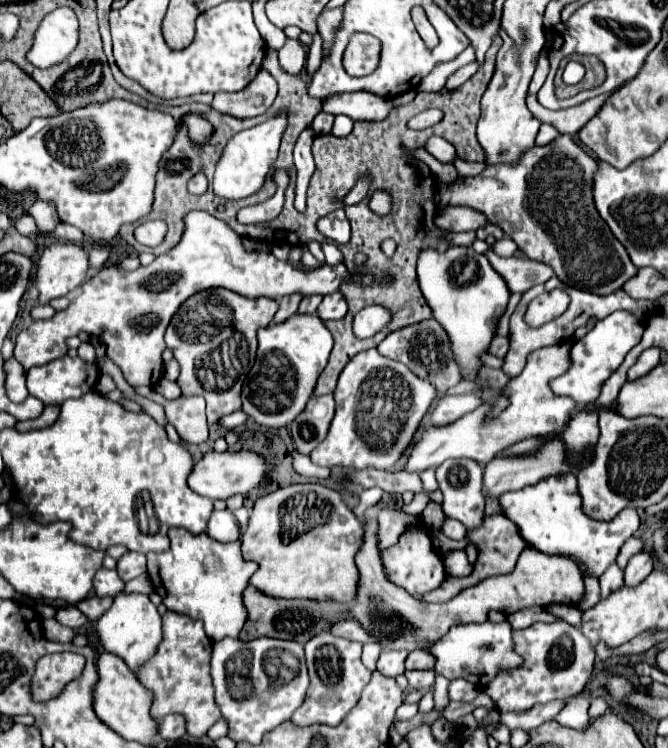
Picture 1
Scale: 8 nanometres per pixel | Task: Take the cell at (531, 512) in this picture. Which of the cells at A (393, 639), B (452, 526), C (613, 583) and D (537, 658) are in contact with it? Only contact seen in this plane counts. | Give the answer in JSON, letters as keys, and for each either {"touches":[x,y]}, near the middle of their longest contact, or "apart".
{"A":{"touches":[560,556]},"B":"apart","C":{"touches":[605,568]},"D":"apart"}

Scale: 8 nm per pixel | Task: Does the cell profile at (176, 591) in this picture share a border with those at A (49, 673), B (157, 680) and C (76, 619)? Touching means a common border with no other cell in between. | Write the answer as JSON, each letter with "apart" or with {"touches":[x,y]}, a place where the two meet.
{"A":"apart","B":{"touches":[194,619]},"C":"apart"}

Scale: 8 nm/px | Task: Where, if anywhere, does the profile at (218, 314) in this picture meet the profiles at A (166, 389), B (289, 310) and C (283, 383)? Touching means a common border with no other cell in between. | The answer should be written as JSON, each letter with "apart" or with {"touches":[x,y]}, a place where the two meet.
{"A":{"touches":[180,387]},"B":{"touches":[275,312]},"C":{"touches":[252,365]}}

